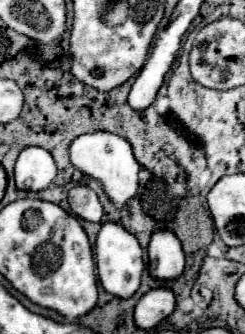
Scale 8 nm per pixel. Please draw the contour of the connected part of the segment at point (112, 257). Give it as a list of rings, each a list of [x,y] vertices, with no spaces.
[[[106,222],[106,224],[102,224],[102,230],[98,232],[94,252],[96,252],[98,278],[100,278],[104,292],[110,292],[112,296],[118,296],[122,300],[134,296],[138,286],[140,286],[140,276],[144,272],[142,248],[140,248],[136,236],[130,234],[128,230],[124,230],[122,226],[118,226],[118,224]]]

